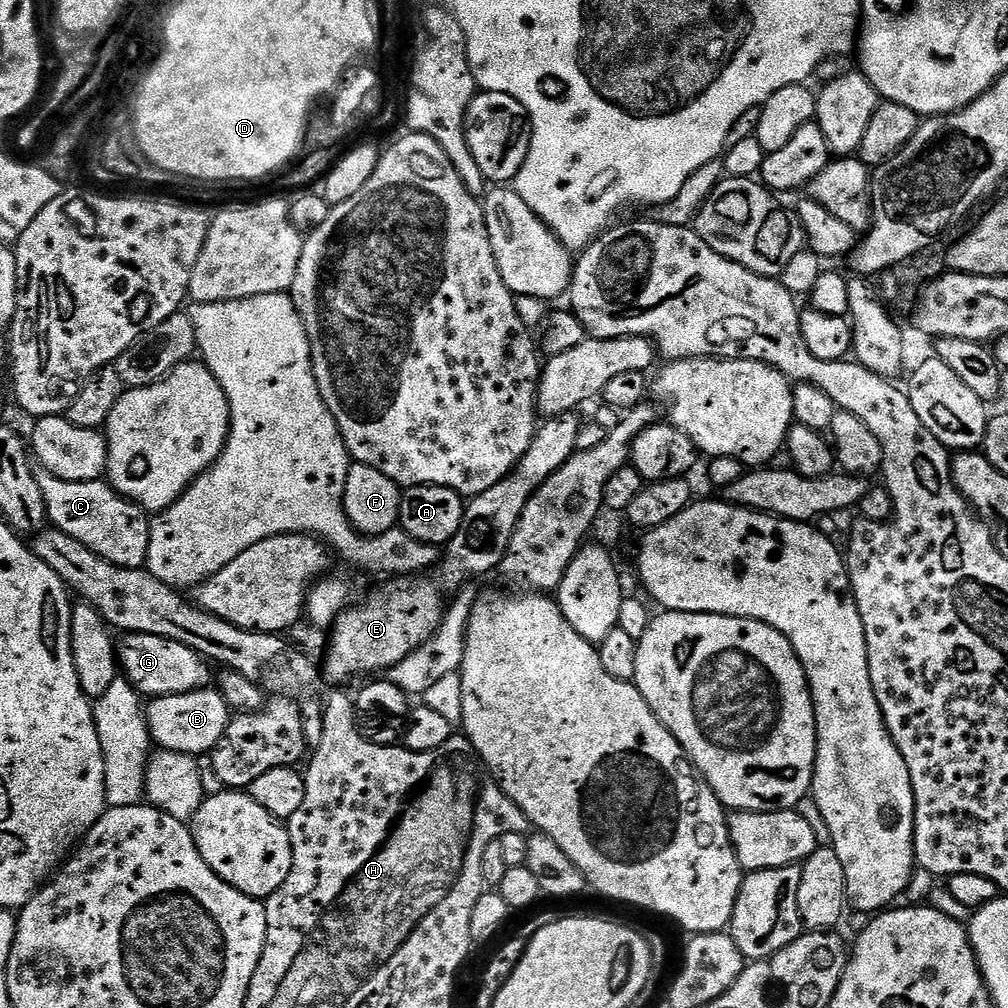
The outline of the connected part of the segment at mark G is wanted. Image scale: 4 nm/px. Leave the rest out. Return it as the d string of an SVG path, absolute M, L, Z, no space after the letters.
M127 633L118 644L118 668L123 679L130 681L144 698L169 696L206 688L213 683L214 668L190 646L174 642L170 638L158 638L158 634Z

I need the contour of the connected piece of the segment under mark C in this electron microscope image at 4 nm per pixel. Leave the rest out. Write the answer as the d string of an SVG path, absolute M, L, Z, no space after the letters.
M42 467L35 469L38 490L42 490L42 498L46 502L46 510L51 527L70 534L70 538L78 538L82 546L94 550L106 562L117 564L123 568L144 568L148 558L150 542L150 516L133 500L128 500L121 492L113 490L112 485L103 479L87 480L86 482L70 482L50 474L50 470Z

